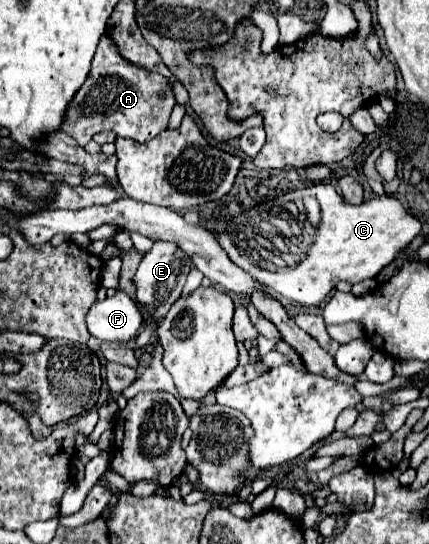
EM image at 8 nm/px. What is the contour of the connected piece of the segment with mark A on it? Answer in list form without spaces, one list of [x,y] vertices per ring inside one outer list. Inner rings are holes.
[[[102,35],[98,51],[92,61],[92,71],[80,91],[74,95],[62,131],[74,137],[82,147],[100,131],[114,131],[118,137],[134,139],[140,143],[150,141],[158,133],[166,131],[170,111],[174,107],[174,95],[168,87],[168,79],[130,65],[124,61],[108,35]],[[164,91],[164,97],[160,95]]]

